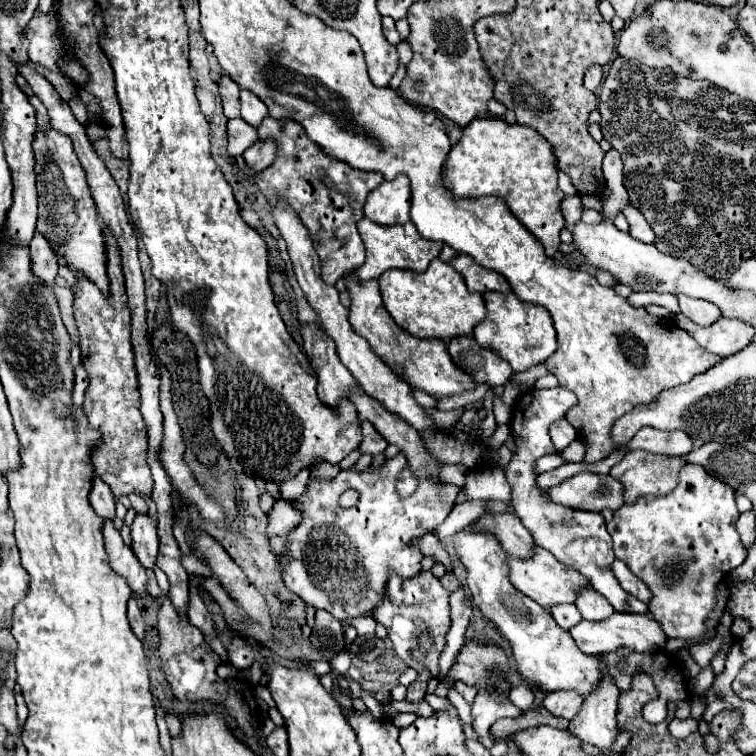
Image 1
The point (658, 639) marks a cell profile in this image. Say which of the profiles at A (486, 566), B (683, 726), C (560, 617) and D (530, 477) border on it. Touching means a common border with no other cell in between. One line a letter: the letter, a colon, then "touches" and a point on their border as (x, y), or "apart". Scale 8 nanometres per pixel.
A: touches (578, 646)
B: apart
C: touches (576, 624)
D: touches (631, 612)

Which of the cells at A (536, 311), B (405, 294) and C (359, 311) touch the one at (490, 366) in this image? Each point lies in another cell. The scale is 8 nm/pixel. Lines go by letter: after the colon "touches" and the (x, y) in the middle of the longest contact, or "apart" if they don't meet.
A: touches (493, 351)
B: touches (459, 336)
C: touches (457, 365)

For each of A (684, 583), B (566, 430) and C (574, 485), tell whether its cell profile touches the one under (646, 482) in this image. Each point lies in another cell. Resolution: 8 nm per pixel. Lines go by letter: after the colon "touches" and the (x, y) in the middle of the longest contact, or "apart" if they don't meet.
A: touches (658, 494)
B: apart
C: touches (621, 485)

